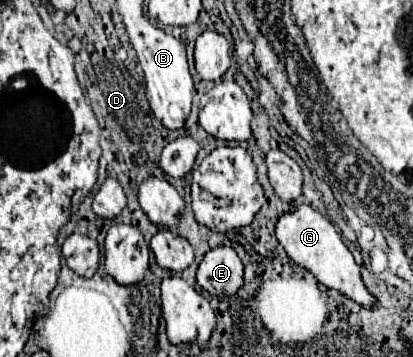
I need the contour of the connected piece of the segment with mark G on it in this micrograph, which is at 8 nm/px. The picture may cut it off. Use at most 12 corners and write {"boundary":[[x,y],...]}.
{"boundary":[[311,205],[275,233],[317,281],[363,307],[375,297],[337,227]]}

